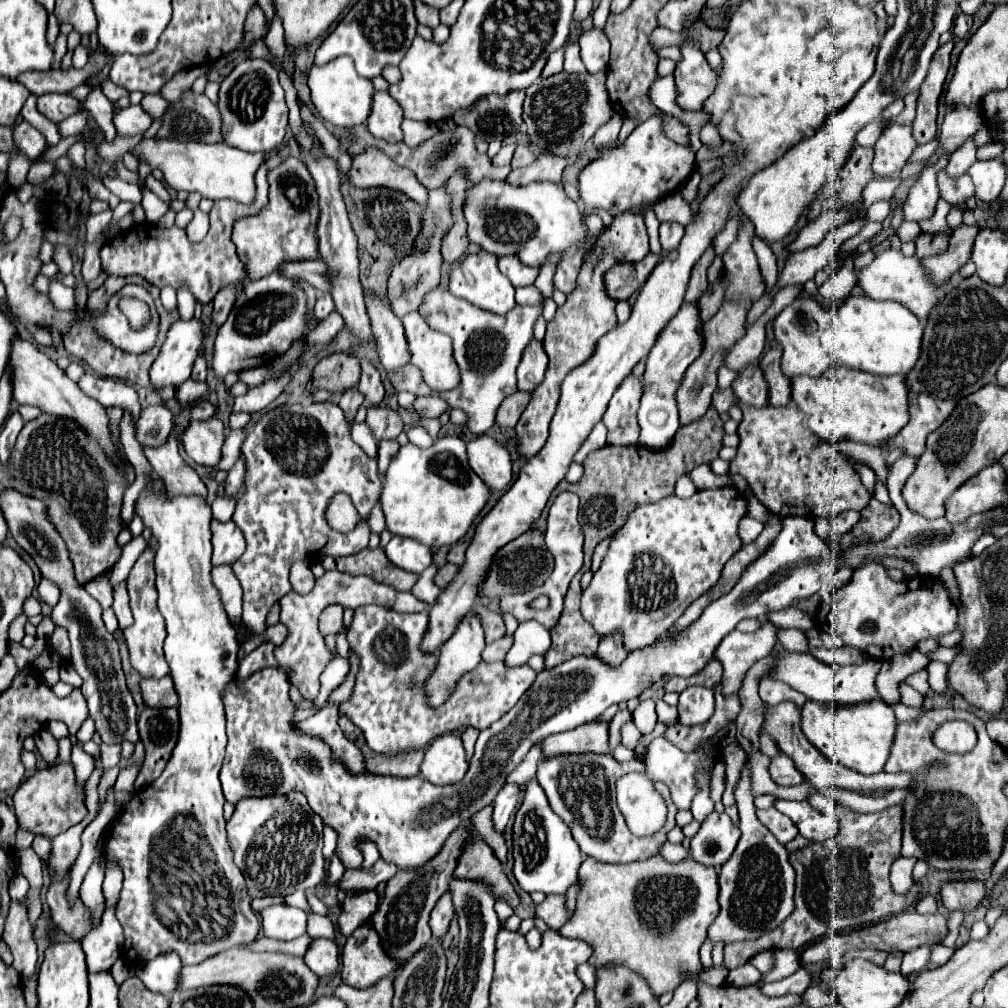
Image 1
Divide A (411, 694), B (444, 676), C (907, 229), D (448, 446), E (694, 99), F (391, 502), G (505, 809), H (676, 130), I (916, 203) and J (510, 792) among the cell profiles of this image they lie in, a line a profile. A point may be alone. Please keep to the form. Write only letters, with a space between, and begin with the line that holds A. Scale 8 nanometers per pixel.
A
B
C
D F
E
G J
H
I

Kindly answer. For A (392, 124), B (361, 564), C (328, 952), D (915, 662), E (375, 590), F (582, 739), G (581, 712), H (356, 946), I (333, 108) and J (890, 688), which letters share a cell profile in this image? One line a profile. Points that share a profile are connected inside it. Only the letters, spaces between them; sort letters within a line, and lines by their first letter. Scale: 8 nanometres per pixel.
A
B
C
D J
E
F
G
H
I

